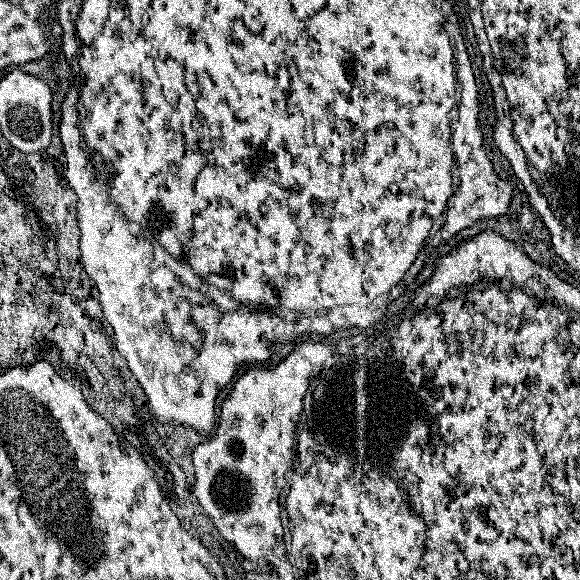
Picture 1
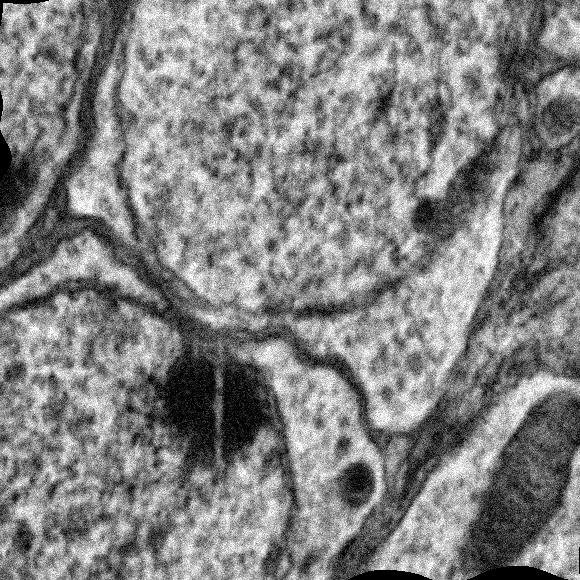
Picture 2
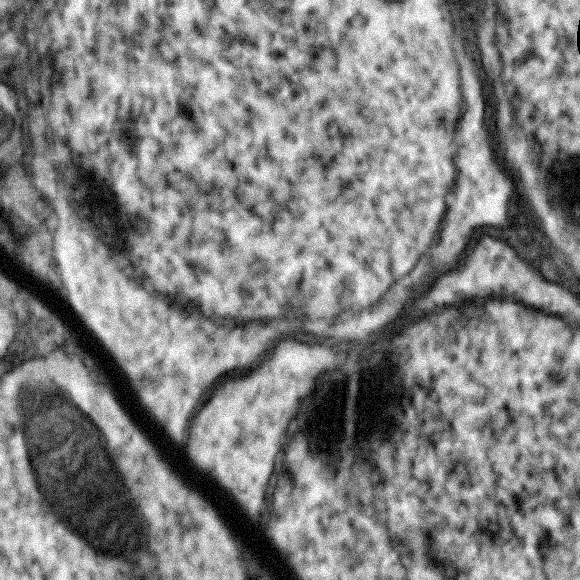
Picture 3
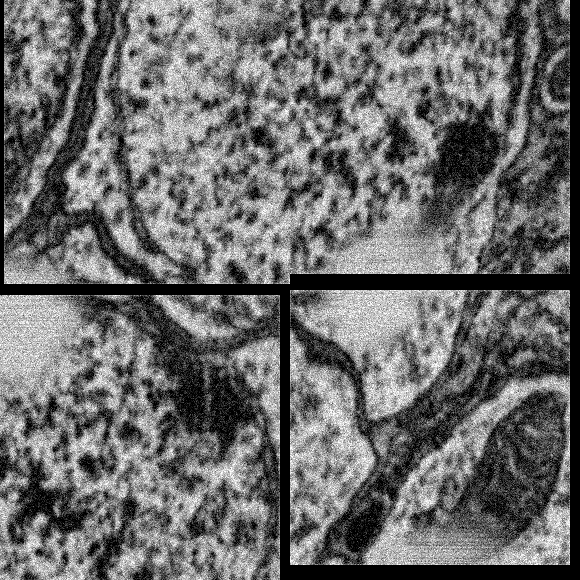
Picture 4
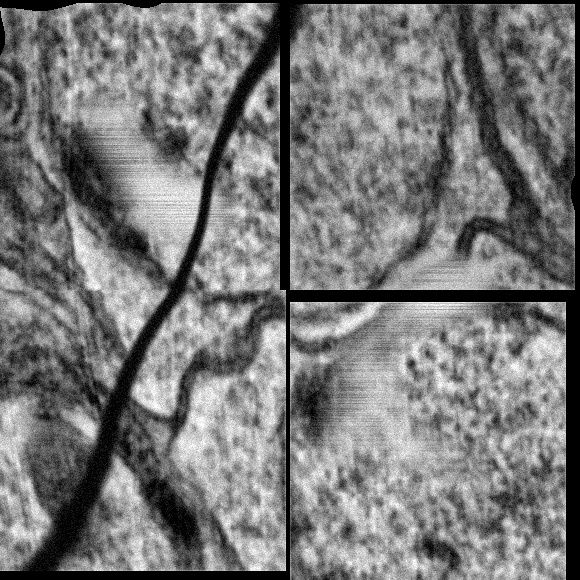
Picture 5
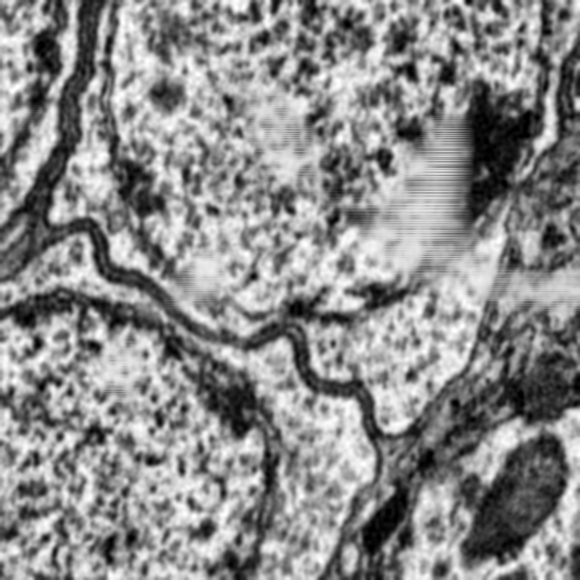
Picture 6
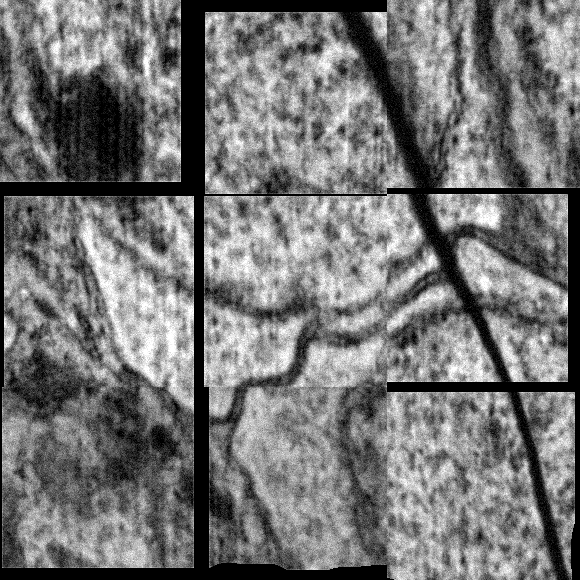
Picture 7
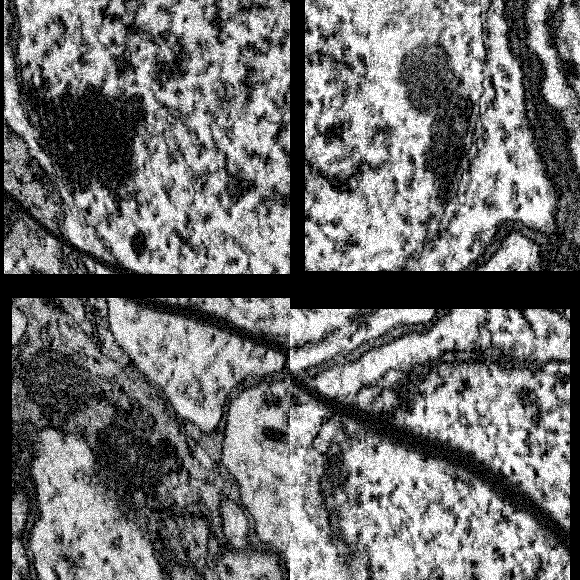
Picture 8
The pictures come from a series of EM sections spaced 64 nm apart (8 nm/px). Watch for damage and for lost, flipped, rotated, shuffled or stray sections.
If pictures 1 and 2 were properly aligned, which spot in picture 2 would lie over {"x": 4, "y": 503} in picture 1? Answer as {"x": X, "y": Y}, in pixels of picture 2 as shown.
{"x": 575, "y": 503}

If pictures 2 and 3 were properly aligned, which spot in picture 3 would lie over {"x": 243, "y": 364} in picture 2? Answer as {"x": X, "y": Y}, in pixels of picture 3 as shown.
{"x": 328, "y": 372}

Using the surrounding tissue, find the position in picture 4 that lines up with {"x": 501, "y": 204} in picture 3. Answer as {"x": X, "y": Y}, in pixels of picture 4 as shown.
{"x": 74, "y": 191}

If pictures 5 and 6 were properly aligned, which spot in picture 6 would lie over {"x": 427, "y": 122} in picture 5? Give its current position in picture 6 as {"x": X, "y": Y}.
{"x": 130, "y": 125}

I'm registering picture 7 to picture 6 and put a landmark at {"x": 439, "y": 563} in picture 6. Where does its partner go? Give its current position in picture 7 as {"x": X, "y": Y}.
{"x": 148, "y": 548}

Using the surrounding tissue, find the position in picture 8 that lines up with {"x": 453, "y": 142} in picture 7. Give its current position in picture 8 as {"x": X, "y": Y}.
{"x": 484, "y": 130}

